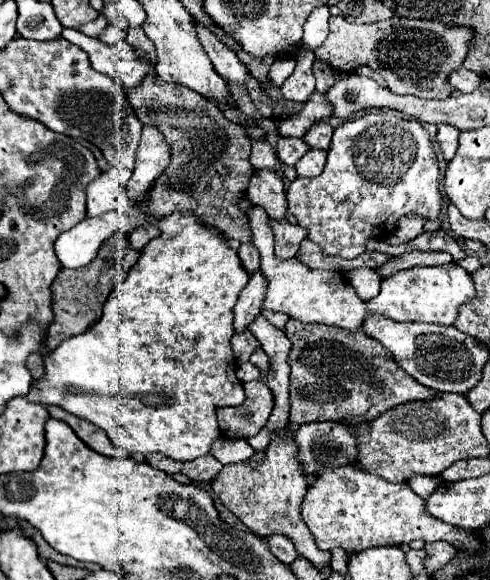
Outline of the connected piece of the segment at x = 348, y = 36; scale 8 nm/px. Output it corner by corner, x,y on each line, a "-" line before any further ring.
330,16
330,34
314,54
320,60
328,60
336,70
348,74
354,72
358,64
368,64
386,80
394,94
442,100
454,92
448,84
448,74
464,64
472,38
474,32
470,26
446,26
438,20
392,16
390,20
374,24
352,24
342,16

